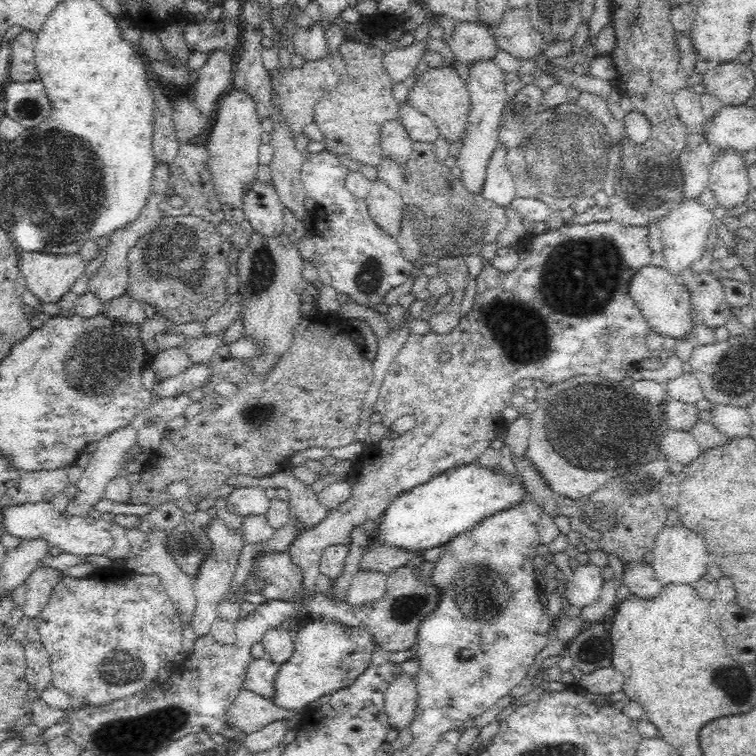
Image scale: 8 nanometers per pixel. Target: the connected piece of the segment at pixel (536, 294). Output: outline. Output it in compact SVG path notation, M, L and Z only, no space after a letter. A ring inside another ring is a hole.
M613 219L609 222L592 222L582 225L574 224L573 226L564 225L558 228L558 230L546 230L543 234L534 234L532 236L526 234L526 236L516 244L515 248L516 251L518 251L519 264L512 272L500 272L500 270L493 268L488 260L483 260L482 273L477 279L474 303L468 316L461 318L452 332L440 335L431 331L425 336L411 334L398 356L394 359L394 362L390 363L390 368L388 372L386 372L374 406L374 410L381 416L382 424L388 428L382 439L377 442L378 446L374 449L377 456L364 456L364 466L366 466L366 468L360 468L362 476L356 476L356 478L354 478L351 475L347 475L346 479L351 485L350 498L348 498L344 504L330 508L324 520L302 531L296 536L296 540L293 540L290 546L288 546L287 553L290 555L290 560L298 566L298 568L302 569L302 589L304 589L304 593L311 595L316 592L316 577L321 573L319 571L319 564L322 553L332 545L350 545L350 542L352 542L352 537L350 536L352 528L361 526L366 520L379 522L382 514L384 514L384 510L388 508L388 504L390 504L396 496L400 496L404 492L412 491L419 485L425 484L428 480L431 480L433 476L442 474L445 470L451 469L452 467L476 462L484 450L490 446L491 441L495 439L496 430L499 429L498 426L494 424L502 417L502 410L511 405L511 396L519 380L524 378L532 378L533 380L539 378L540 380L544 380L546 384L553 385L564 382L573 376L586 375L601 376L605 379L620 381L628 377L628 371L636 368L641 360L649 357L648 351L650 349L648 349L646 340L648 334L651 332L651 328L643 317L640 308L636 306L635 301L633 301L632 297L628 294L630 280L633 279L636 272L639 272L642 268L651 264L651 254L653 250L649 247L649 231L646 227L622 225ZM444 351L450 352L451 358L449 361L441 362L438 354ZM406 414L414 416L416 420L415 426L403 434L398 435L392 430L392 424L394 424L398 418L406 416Z

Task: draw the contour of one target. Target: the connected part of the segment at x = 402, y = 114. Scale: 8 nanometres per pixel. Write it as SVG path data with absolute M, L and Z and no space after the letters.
M400 102L397 119L413 142L433 143L439 137L438 129L430 118L407 102Z

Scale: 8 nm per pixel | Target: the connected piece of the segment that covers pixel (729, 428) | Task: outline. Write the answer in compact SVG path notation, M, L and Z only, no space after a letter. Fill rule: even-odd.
M718 404L713 406L711 423L729 439L748 436L751 418L745 407L735 404Z

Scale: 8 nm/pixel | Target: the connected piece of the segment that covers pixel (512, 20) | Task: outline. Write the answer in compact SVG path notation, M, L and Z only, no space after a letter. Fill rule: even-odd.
M507 8L492 33L499 50L522 61L533 60L545 46L542 35L530 22L527 8Z

